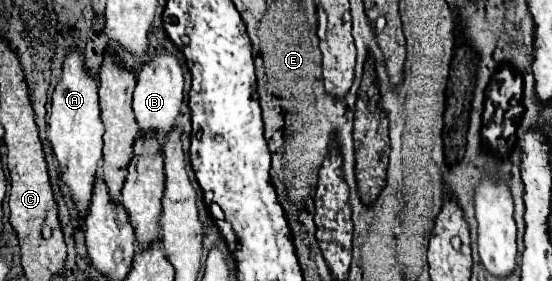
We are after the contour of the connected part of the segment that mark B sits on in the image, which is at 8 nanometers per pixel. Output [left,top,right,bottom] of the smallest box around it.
[134,51,184,139]

